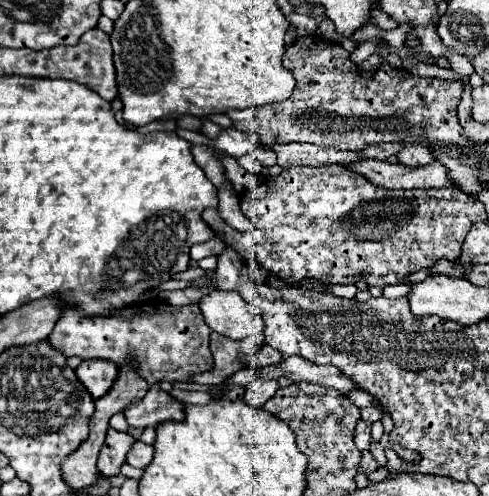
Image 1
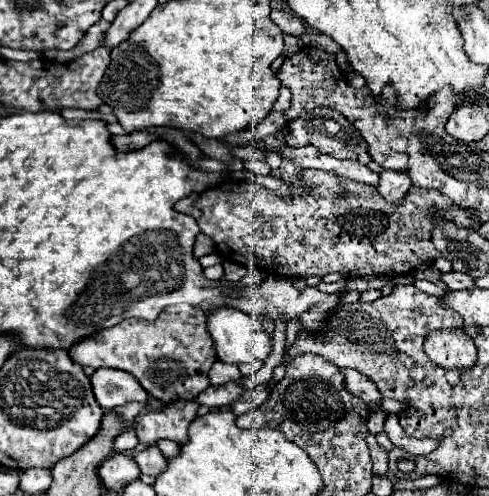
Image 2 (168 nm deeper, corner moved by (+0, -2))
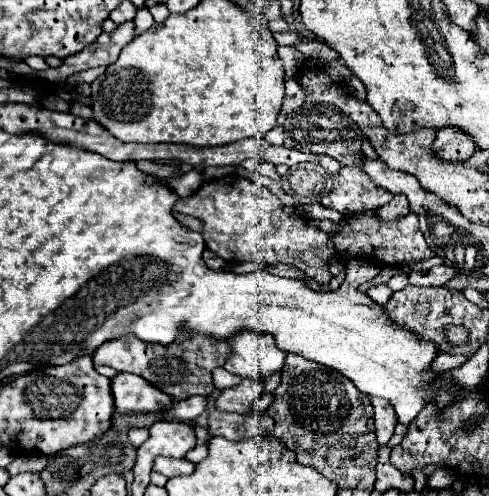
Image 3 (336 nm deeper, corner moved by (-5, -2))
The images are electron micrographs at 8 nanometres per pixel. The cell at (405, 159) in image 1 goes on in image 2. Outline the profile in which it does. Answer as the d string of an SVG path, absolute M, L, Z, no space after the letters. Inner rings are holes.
M384 170L380 174L378 192L388 202L400 202L410 186L412 186L412 180L410 180L410 176L406 176L406 172L402 172L402 170Z

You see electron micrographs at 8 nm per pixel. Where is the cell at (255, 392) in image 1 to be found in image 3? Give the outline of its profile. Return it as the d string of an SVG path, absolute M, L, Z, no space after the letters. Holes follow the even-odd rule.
M243 380L237 386L225 388L221 396L215 400L217 410L223 412L235 412L235 414L247 414L247 410L253 406L264 392L263 380Z

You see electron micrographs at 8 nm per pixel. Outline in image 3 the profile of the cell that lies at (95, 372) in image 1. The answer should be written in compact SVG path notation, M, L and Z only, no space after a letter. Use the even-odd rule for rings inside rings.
M117 374L111 380L111 388L119 414L155 414L169 410L173 404L173 398L135 374Z

